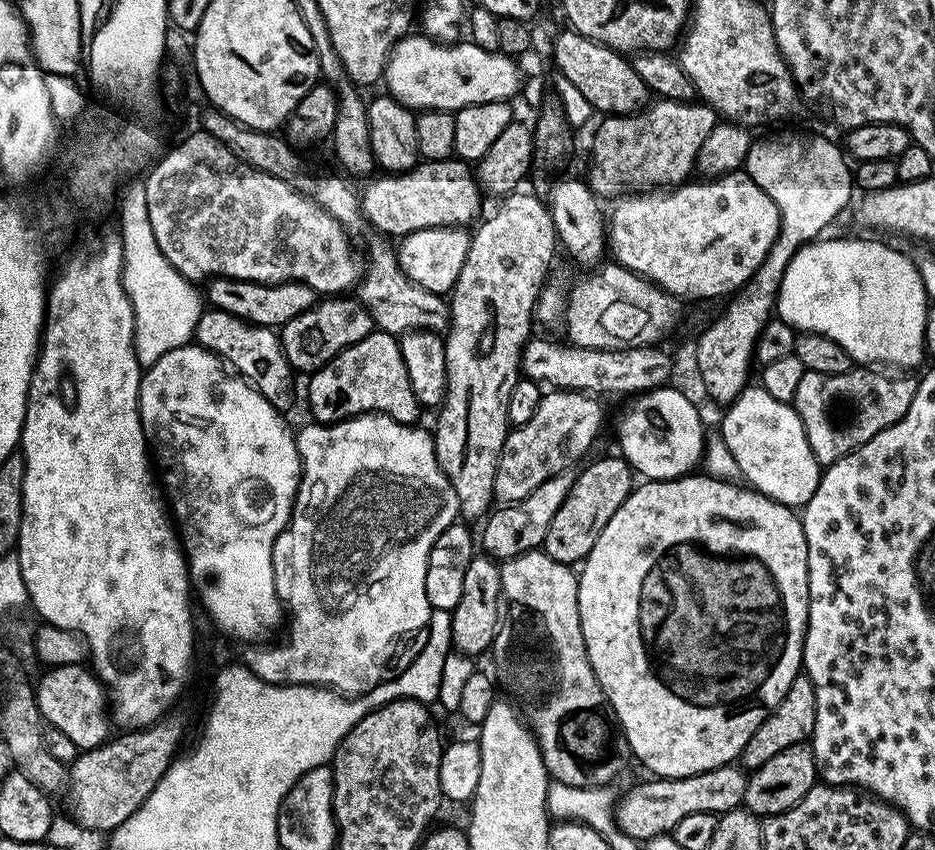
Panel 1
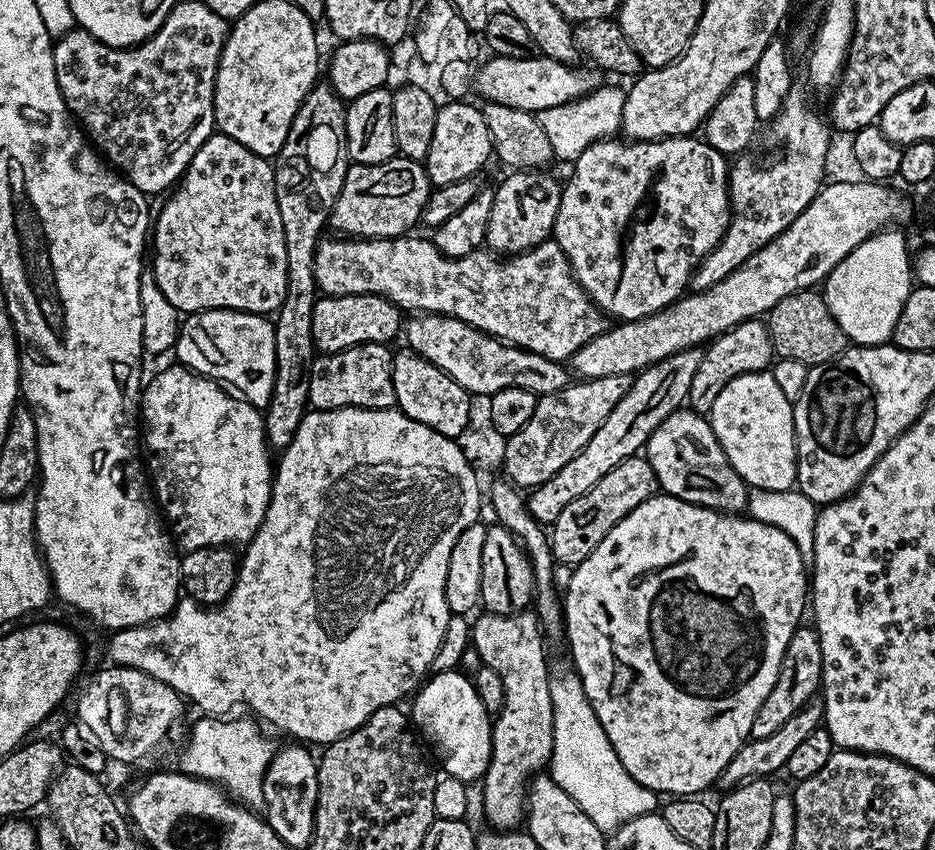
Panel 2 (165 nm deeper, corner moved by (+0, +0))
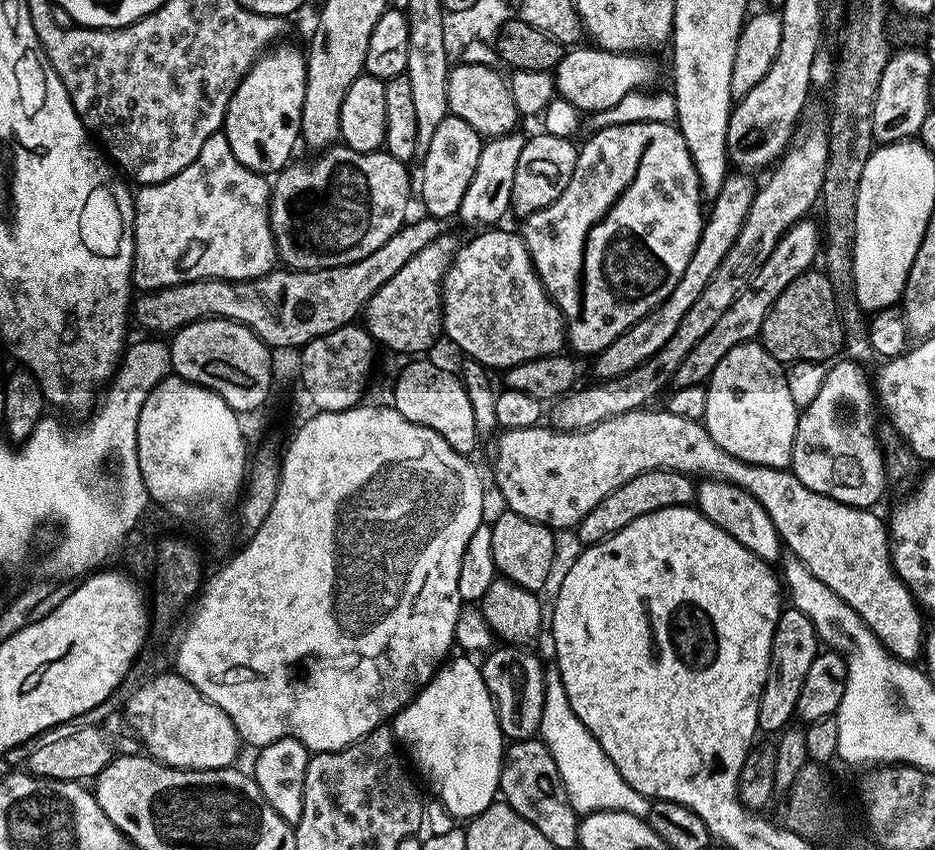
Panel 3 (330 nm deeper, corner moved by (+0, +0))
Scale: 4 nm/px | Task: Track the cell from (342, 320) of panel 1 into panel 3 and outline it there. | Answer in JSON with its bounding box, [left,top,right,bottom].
[362,234,458,354]

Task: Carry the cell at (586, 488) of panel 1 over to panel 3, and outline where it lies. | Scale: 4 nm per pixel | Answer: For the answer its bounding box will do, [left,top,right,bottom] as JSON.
[574,468,696,545]

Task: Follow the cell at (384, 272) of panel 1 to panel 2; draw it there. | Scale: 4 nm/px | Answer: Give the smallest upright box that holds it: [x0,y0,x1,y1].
[406,314,570,397]

